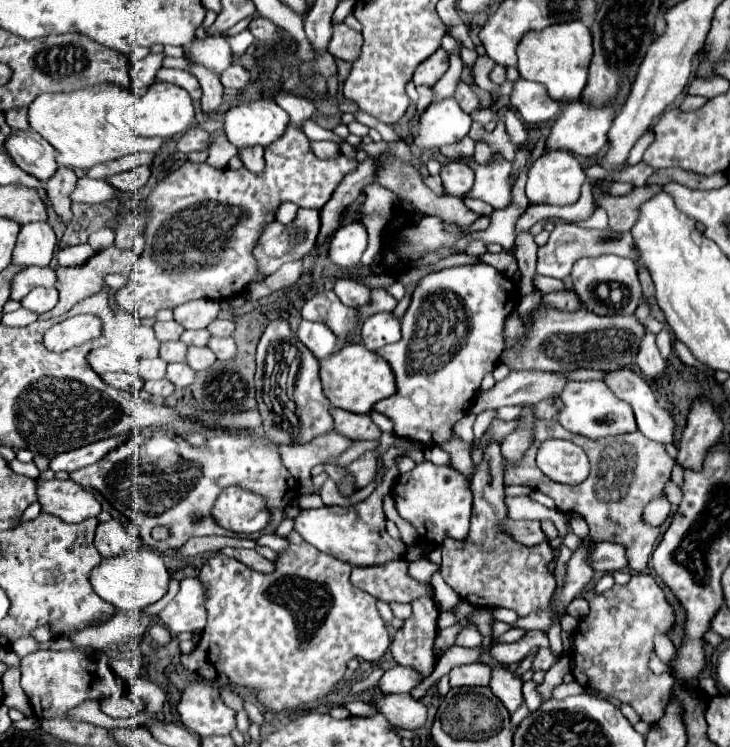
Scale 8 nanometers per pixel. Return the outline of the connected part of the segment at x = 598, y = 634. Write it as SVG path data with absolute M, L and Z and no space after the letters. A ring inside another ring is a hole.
M634 574L626 586L614 584L602 594L588 588L582 596L588 600L590 612L574 630L572 674L576 682L630 704L644 722L658 720L674 684L670 674L654 674L648 668L654 634L664 634L674 624L674 610L664 592L650 574Z

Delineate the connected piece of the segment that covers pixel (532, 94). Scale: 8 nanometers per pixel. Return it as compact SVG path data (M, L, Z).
M518 80L514 84L512 102L516 112L522 116L524 122L548 122L558 116L560 102L552 100L546 94L546 88L538 82L530 80Z

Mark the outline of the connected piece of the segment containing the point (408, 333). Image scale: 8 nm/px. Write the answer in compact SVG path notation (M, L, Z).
M484 262L444 268L444 270L440 270L440 272L426 274L426 276L420 280L420 284L416 286L416 290L414 290L414 294L412 294L412 302L410 302L406 314L402 316L402 338L400 338L396 344L386 344L386 346L382 346L382 348L378 350L378 354L388 360L388 364L390 364L394 376L396 376L398 392L396 392L394 396L378 402L378 404L374 406L374 410L378 410L378 412L386 414L388 418L392 418L392 422L394 422L394 432L396 432L398 436L408 438L408 440L412 440L412 442L420 442L420 444L430 444L430 446L432 446L432 444L438 444L438 446L440 446L440 444L446 444L448 440L452 440L452 436L454 436L454 432L452 432L454 424L456 424L460 418L466 416L466 412L470 410L470 404L472 404L474 396L480 392L480 382L482 382L484 374L492 372L494 366L496 366L498 360L500 360L500 354L502 354L502 348L504 348L504 322L506 322L508 314L516 308L516 298L518 298L516 294L520 294L520 292L518 292L518 286L514 284L514 280L512 280L512 278L506 278L506 276L500 274L494 266L484 264Z

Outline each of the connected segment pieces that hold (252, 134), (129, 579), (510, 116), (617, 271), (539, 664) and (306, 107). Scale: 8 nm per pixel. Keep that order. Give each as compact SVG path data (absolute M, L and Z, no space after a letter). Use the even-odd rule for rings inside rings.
M258 98L252 102L242 102L234 108L230 108L224 114L224 122L226 122L226 136L228 140L236 146L236 148L244 148L244 146L268 146L270 142L278 140L284 130L286 130L286 122L288 122L288 114L270 98Z
M138 548L132 552L126 552L122 556L106 558L102 560L90 576L94 592L120 612L142 612L144 608L158 602L168 592L170 572L164 566L164 560L160 554L148 548Z
M506 110L504 120L506 120L506 130L512 136L512 144L516 144L516 146L526 144L528 136L526 136L526 130L524 130L524 122L518 118L518 114L514 110Z
M614 254L606 256L596 256L596 258L580 258L576 260L572 274L572 290L578 292L578 298L582 304L596 312L598 316L616 316L616 314L632 314L636 306L644 300L642 298L642 288L638 282L638 272L636 264L630 258L620 258Z
M540 648L538 650L538 656L536 656L536 660L534 660L534 670L548 670L548 668L552 668L552 664L554 662L558 662L562 656L566 656L566 654L560 654L560 656L556 656L556 654L552 654L552 650L548 648Z
M278 92L276 98L274 98L288 114L290 114L290 120L298 126L302 126L302 120L304 118L310 118L312 114L316 114L316 104L306 100L306 98L300 98L300 96L294 96L292 92Z

